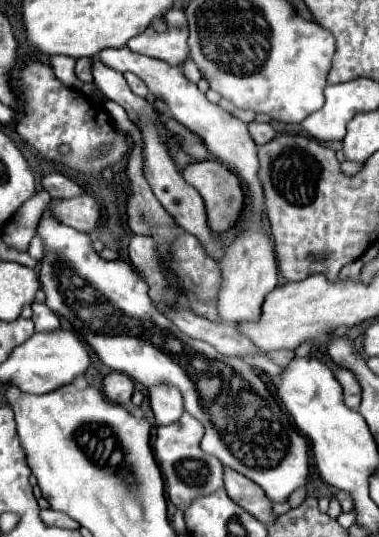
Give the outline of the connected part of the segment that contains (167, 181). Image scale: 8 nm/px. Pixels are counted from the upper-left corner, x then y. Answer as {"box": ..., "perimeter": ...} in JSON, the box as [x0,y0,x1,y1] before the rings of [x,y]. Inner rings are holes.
{"box":[142,123,226,263],"perimeter":[[[150,123],[142,125],[142,141],[144,141],[144,175],[154,191],[154,195],[158,197],[158,201],[164,205],[164,209],[174,217],[174,221],[188,233],[192,233],[194,237],[198,237],[198,241],[202,243],[202,247],[206,249],[206,253],[210,257],[214,257],[218,263],[222,261],[222,253],[226,253],[226,243],[222,241],[220,235],[216,235],[210,225],[208,225],[208,215],[206,215],[206,205],[202,201],[202,195],[192,189],[182,173],[176,169],[174,161],[168,155],[168,149],[160,143],[160,137],[156,133],[156,129]]]}

